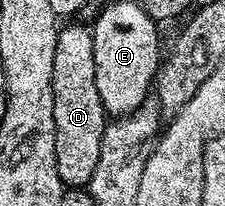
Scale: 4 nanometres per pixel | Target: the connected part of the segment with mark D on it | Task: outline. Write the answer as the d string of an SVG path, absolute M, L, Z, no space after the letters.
M70 22L67 26L59 27L58 37L56 38L56 58L52 62L52 94L54 101L52 102L52 114L56 114L56 174L60 174L63 185L67 189L80 188L85 189L90 183L92 174L96 171L96 162L100 162L100 142L104 138L104 130L108 123L108 114L104 110L104 102L100 102L100 90L96 90L96 62L94 61L94 34L89 27L86 28L82 24L74 24L78 22Z

